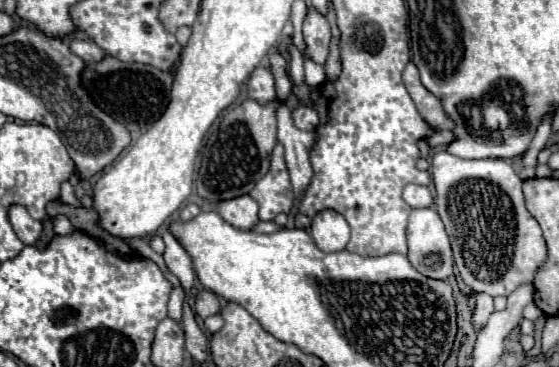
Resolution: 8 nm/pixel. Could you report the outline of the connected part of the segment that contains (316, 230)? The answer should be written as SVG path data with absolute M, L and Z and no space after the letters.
M323 209L311 219L309 229L313 241L321 251L343 251L349 243L349 225L345 217L333 209Z

